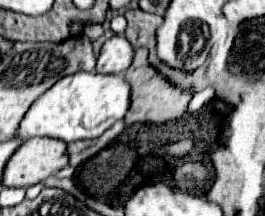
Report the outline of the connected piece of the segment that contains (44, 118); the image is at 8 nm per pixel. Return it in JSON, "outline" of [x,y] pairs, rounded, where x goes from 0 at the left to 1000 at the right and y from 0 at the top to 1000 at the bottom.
{"outline":[[[294,333],[226,361],[211,398],[174,417],[75,565],[75,639],[181,630],[242,657],[347,648],[385,630],[438,556],[460,556],[491,500],[491,389],[460,343]]]}

